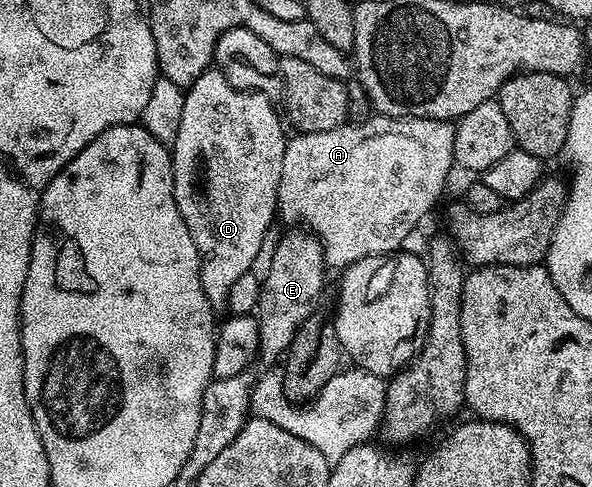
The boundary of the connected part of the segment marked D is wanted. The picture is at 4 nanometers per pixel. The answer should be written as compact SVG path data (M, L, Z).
M220 68L204 70L185 90L179 136L175 136L171 147L173 195L191 232L191 240L195 240L195 248L201 253L203 292L217 312L226 309L231 284L249 272L264 237L274 225L273 218L275 222L278 217L279 172L283 172L287 133L278 107L276 110L269 102L272 102L270 95L233 87Z

